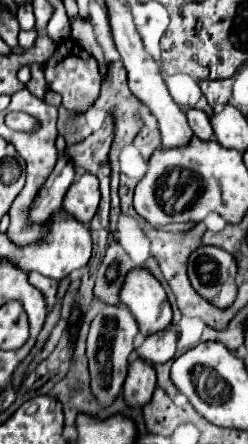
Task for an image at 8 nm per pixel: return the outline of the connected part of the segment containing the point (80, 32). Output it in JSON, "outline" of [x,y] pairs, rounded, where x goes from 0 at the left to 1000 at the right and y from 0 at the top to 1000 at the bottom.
{"outline":[[[323,36],[298,41],[298,50],[290,50],[290,90],[298,90],[306,99],[323,99],[347,117],[363,117],[363,122],[395,135],[403,162],[411,162],[411,171],[419,171],[419,162],[427,162],[427,135],[419,135],[419,126],[411,126],[411,113],[403,113],[387,86],[379,86],[379,72],[371,72],[363,50],[323,45]]]}

